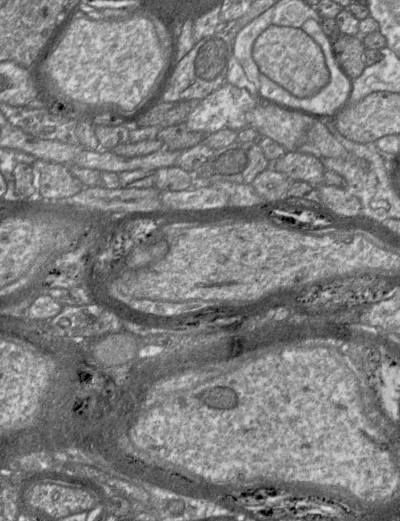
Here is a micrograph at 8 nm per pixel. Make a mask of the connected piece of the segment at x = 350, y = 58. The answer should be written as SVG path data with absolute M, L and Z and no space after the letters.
M340 35L332 39L335 59L343 72L351 79L359 77L364 68L364 50L366 49L359 36Z

